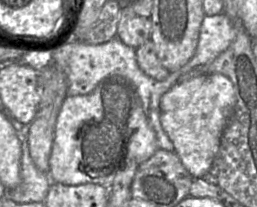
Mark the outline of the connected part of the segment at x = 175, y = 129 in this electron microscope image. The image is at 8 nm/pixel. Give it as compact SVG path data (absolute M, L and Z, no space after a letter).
M220 73L178 82L161 97L161 125L173 143L174 152L194 178L204 177L209 172L234 108L233 84Z

